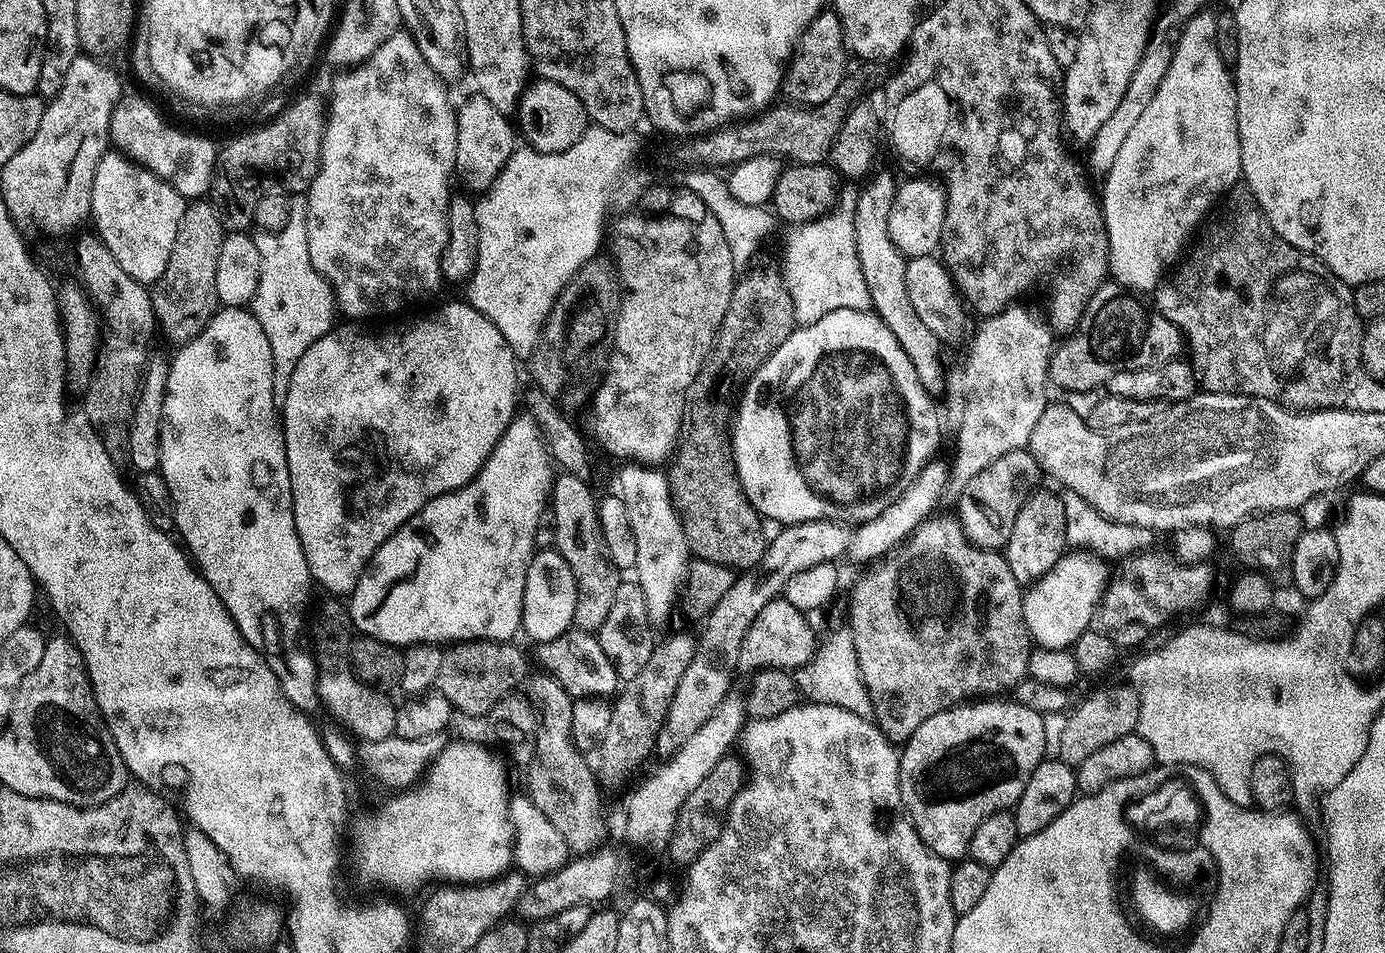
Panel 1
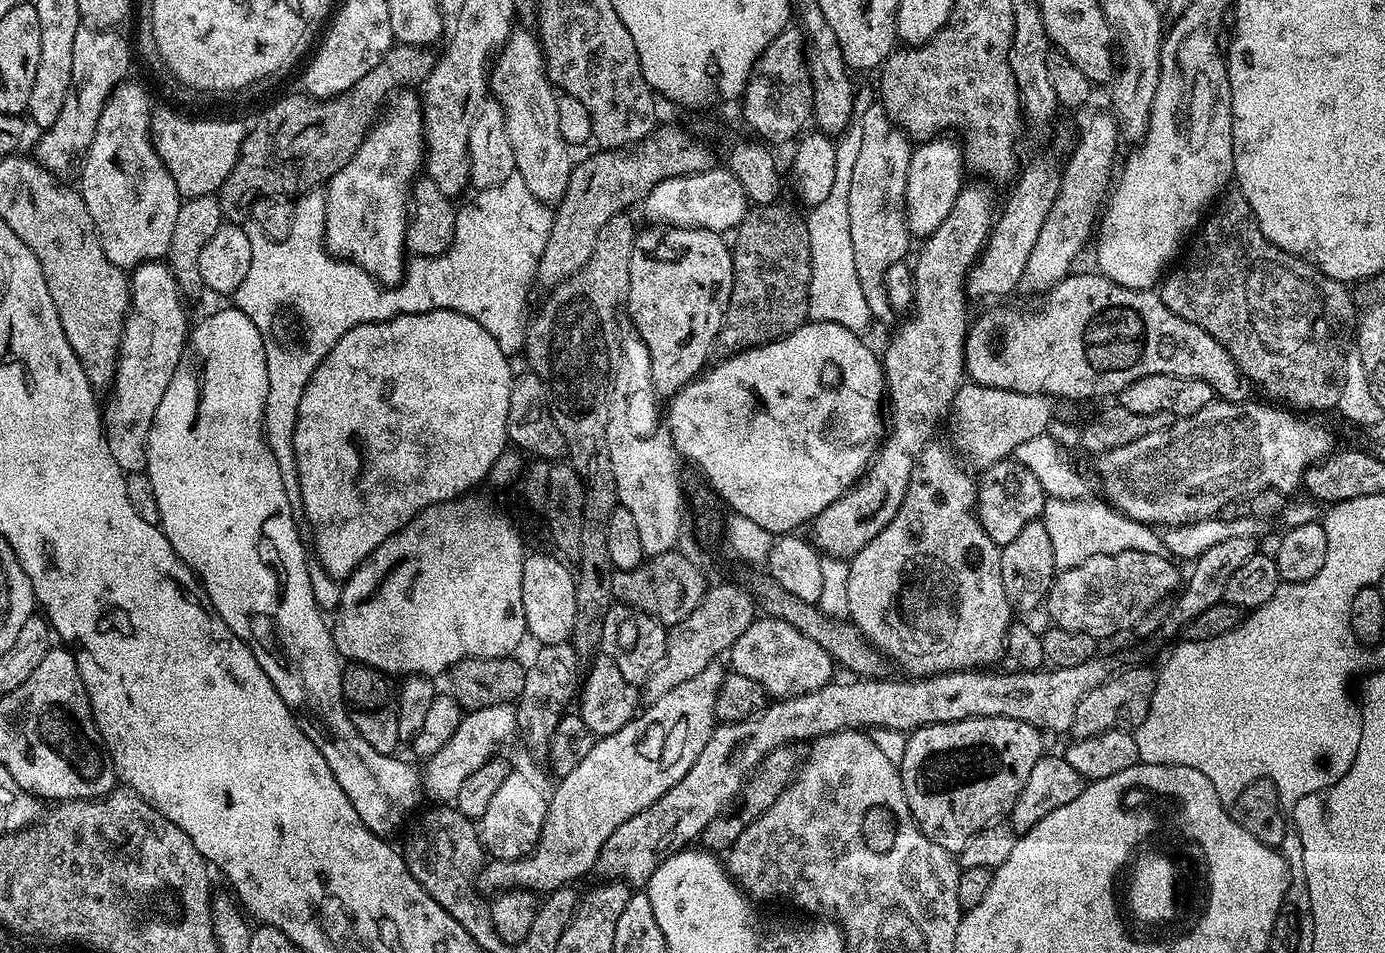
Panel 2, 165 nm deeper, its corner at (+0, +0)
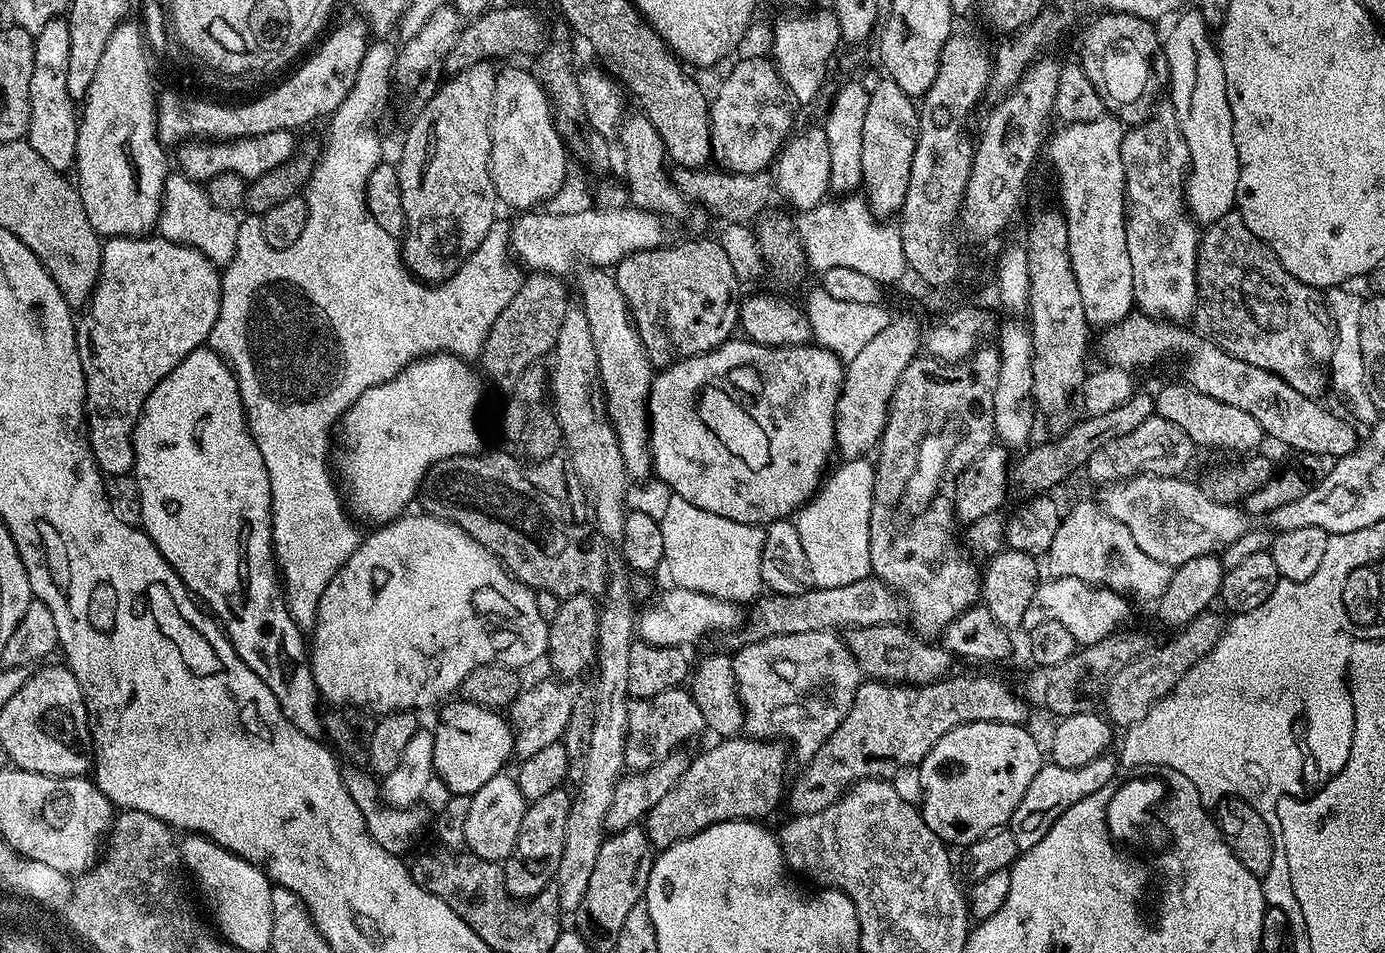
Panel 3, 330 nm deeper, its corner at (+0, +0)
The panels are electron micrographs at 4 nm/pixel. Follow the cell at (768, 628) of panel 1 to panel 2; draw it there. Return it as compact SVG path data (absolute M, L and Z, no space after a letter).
M767 614L746 626L742 638L732 644L731 656L731 671L746 674L746 678L754 678L754 682L761 684L765 693L776 700L789 700L810 694L834 680L832 656L822 650L822 646L818 646L814 638L806 638L806 634L802 634L802 630L794 630L790 622L782 622Z

